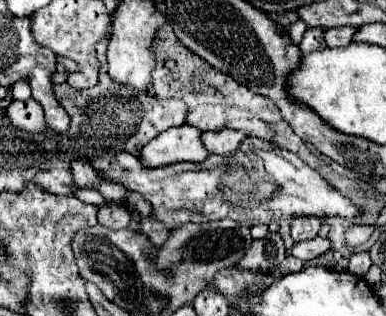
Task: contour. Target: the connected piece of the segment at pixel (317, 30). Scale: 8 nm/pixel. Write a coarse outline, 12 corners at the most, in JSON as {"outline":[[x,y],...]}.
{"outline":[[309,27],[299,45],[301,53],[325,49],[323,27]]}

